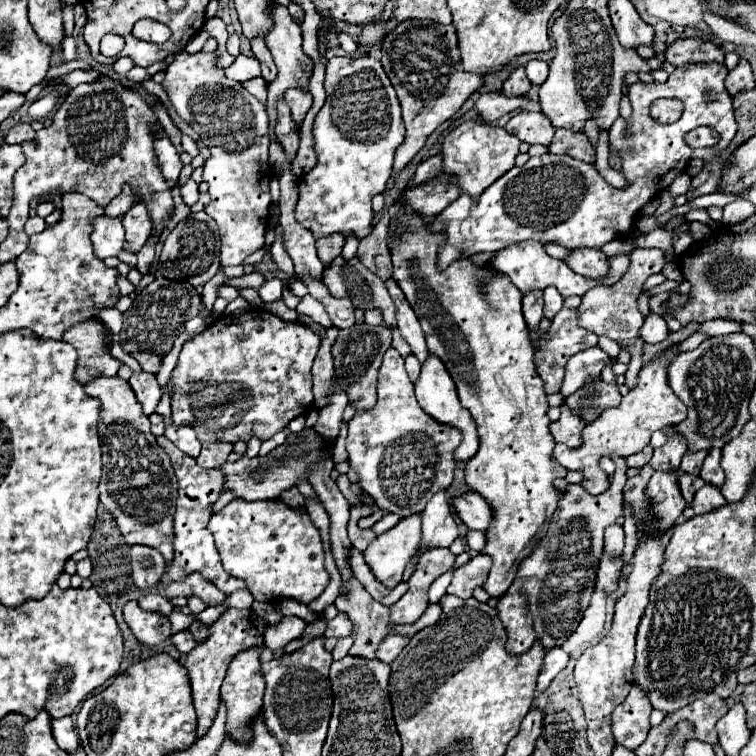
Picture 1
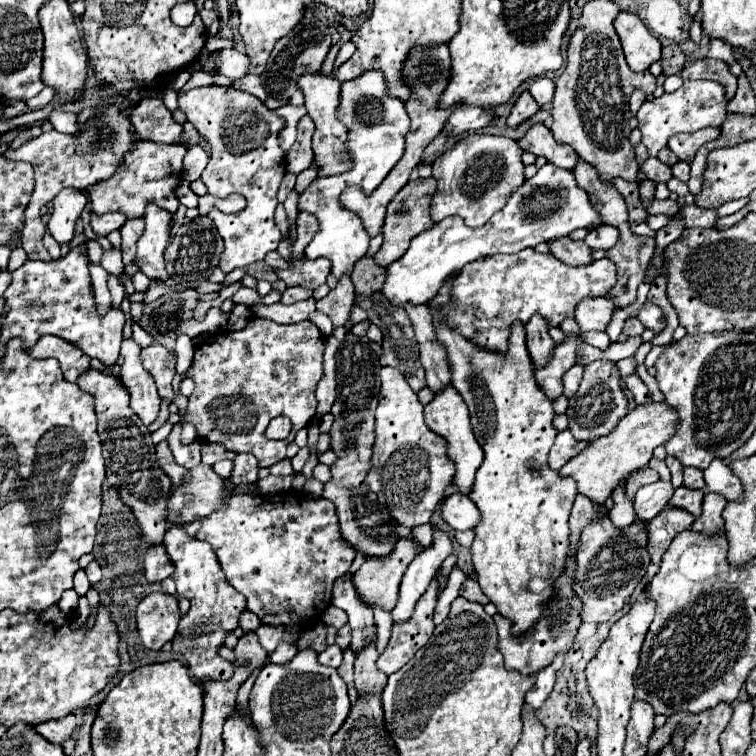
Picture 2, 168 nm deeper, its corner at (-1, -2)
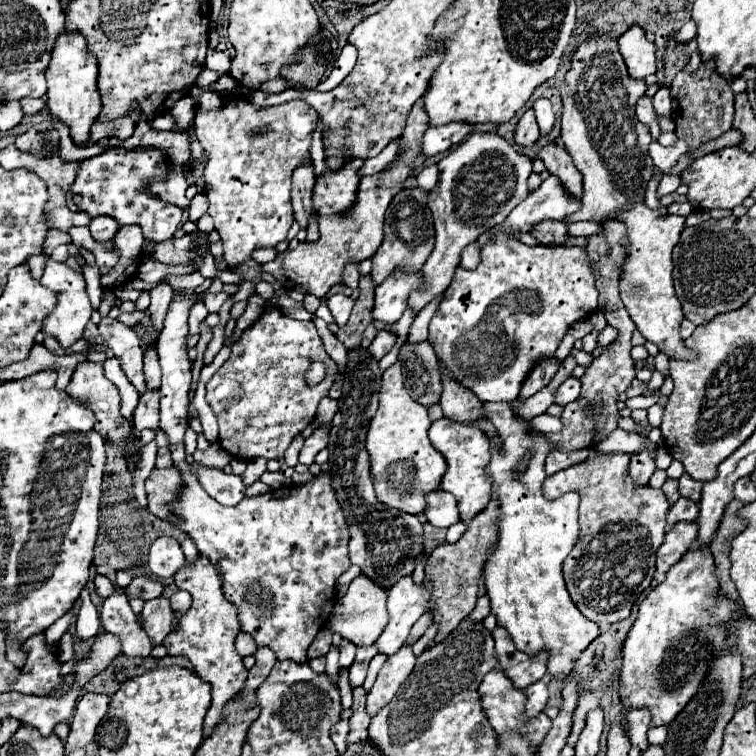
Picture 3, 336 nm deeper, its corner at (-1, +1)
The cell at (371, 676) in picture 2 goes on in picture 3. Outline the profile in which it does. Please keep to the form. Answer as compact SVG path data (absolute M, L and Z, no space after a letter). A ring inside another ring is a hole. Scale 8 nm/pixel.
M362 687L354 689L354 705L352 705L352 717L350 717L350 733L346 743L354 745L358 741L364 741L368 737L368 725L370 715L366 713L366 693Z

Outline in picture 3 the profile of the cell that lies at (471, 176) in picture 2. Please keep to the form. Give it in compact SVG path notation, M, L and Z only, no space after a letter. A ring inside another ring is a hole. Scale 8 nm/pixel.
M474 133L470 135L464 143L460 143L456 149L452 149L440 163L438 163L438 169L440 169L440 181L438 185L434 187L434 191L428 195L428 205L434 213L434 229L436 229L436 247L432 251L432 255L428 257L428 261L424 263L422 267L422 277L426 277L426 289L414 289L414 293L410 293L410 305L408 309L414 311L414 317L436 297L440 297L452 277L454 277L454 271L460 263L460 255L462 255L462 249L466 245L470 245L472 241L476 241L478 233L482 233L482 229L490 229L494 225L500 225L508 215L510 211L526 199L526 193L528 193L528 187L526 187L526 181L532 173L532 161L518 153L506 139L502 139L500 135L494 135L494 133Z

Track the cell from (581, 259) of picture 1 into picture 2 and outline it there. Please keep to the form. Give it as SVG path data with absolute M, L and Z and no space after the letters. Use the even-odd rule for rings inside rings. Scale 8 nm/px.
M560 238L550 242L550 252L570 266L586 266L592 264L592 248L588 248L584 242L574 242L570 238Z

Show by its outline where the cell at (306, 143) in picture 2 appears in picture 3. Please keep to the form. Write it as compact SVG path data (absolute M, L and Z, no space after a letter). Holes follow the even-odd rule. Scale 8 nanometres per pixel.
M300 165L292 175L292 205L294 217L302 229L308 229L310 215L316 215L312 205L312 189L314 189L314 169L312 165Z

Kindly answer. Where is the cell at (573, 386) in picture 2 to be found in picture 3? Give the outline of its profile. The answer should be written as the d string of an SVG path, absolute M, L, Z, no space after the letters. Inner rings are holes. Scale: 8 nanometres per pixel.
M568 377L556 391L554 395L554 403L566 407L570 401L574 401L580 395L580 379L576 377Z

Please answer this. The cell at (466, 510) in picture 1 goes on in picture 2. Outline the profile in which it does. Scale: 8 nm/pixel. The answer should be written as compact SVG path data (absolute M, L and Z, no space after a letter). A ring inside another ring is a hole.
M454 492L442 504L442 518L454 530L472 530L480 522L480 510L468 494Z

